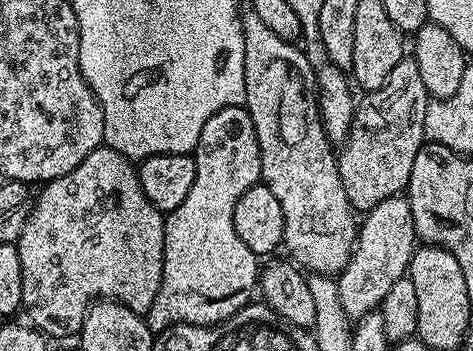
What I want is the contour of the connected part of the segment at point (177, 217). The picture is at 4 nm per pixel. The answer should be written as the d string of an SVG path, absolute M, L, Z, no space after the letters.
M246 105L221 108L221 112L213 112L209 120L205 120L205 128L201 128L201 136L193 151L195 159L195 175L189 187L189 196L177 204L163 219L163 271L161 272L161 288L157 288L157 296L146 312L147 326L153 332L167 330L177 324L193 324L194 326L217 326L229 316L233 316L243 306L248 305L256 297L261 273L260 259L237 236L237 228L233 224L233 212L237 208L237 200L249 192L249 188L260 185L261 150L257 144L257 132L253 128L253 120L249 116Z

